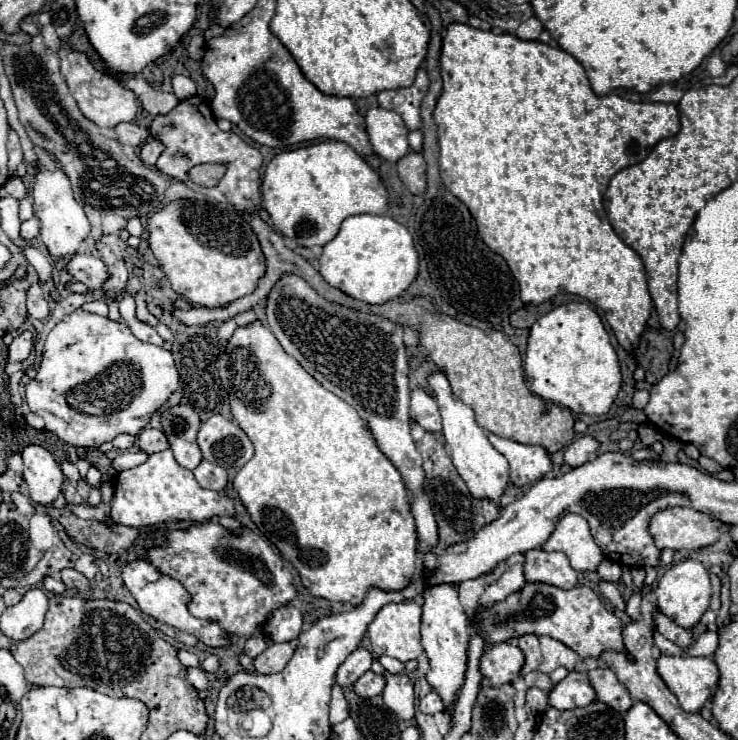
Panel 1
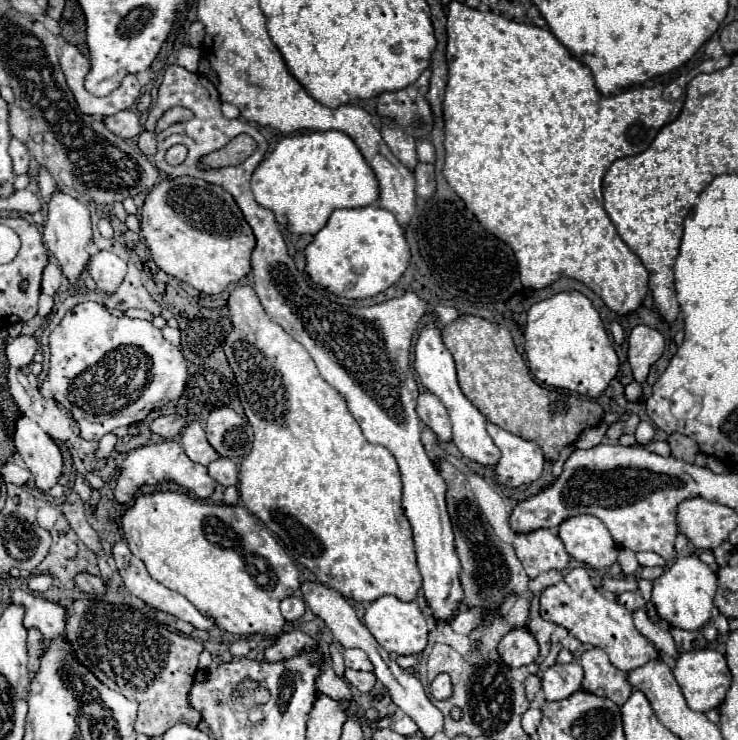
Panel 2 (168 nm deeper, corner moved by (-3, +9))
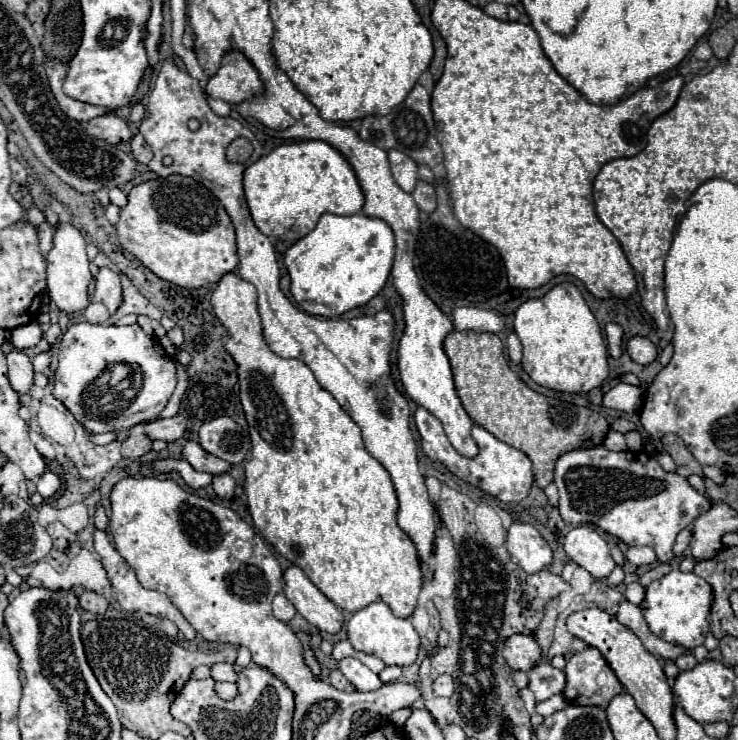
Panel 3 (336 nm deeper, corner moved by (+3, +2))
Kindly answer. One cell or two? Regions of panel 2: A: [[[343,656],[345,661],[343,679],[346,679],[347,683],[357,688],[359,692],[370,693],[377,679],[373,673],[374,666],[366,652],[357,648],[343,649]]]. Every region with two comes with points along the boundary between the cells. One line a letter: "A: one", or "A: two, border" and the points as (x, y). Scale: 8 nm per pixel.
A: two, border (345, 667), (352, 667), (372, 673)

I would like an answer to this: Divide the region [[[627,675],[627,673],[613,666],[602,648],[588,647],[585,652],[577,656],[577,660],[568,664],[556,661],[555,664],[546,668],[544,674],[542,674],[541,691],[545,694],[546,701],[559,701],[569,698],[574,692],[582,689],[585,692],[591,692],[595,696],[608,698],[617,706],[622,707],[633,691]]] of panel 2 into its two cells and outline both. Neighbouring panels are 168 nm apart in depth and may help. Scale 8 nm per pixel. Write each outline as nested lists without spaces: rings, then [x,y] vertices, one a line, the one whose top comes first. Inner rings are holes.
[[[588,647],[577,656],[577,660],[583,668],[581,689],[608,698],[622,707],[633,691],[628,682],[628,674],[613,666],[602,648]]]
[[[578,660],[555,664],[544,670],[541,679],[541,691],[546,701],[565,700],[581,689],[583,668]]]

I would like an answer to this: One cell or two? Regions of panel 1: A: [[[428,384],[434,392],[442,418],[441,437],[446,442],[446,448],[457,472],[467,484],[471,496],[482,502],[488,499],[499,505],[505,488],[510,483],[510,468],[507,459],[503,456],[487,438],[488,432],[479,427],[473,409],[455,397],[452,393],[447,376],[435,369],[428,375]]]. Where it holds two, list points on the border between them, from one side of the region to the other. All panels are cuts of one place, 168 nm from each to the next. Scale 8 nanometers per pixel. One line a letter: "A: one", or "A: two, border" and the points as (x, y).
A: one

